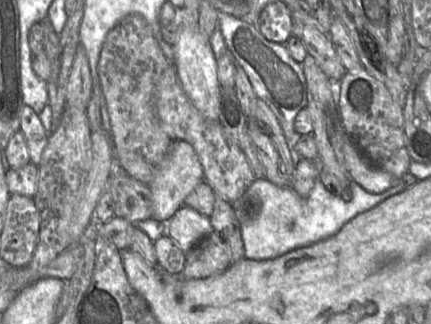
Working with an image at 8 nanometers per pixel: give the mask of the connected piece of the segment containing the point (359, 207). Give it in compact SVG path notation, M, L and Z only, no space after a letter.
M318 176L310 195L302 198L291 185L279 187L265 178L255 178L248 191L259 198L261 210L254 219L240 226L245 257L251 260L274 259L292 250L323 241L338 233L347 222L357 215L375 208L386 199L406 189L403 181L399 180L399 183L392 188L379 194L373 194L351 180L349 190L352 197L349 201L344 201L340 196L332 194Z

